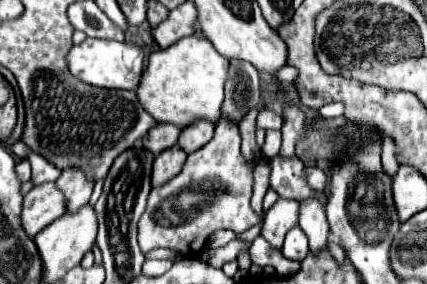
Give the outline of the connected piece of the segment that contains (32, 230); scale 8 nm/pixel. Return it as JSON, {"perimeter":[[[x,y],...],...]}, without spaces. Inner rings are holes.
{"perimeter":[[[54,182],[34,186],[24,196],[22,226],[32,238],[62,214],[66,214],[66,196]]]}

